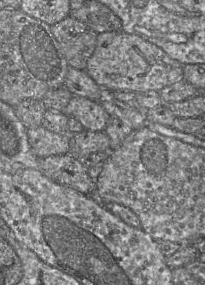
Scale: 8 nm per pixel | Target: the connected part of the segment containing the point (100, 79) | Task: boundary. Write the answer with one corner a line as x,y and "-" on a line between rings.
121,30
98,34
94,53
85,71
102,89
133,93
159,92
183,77
183,65
180,62
170,58
153,43

